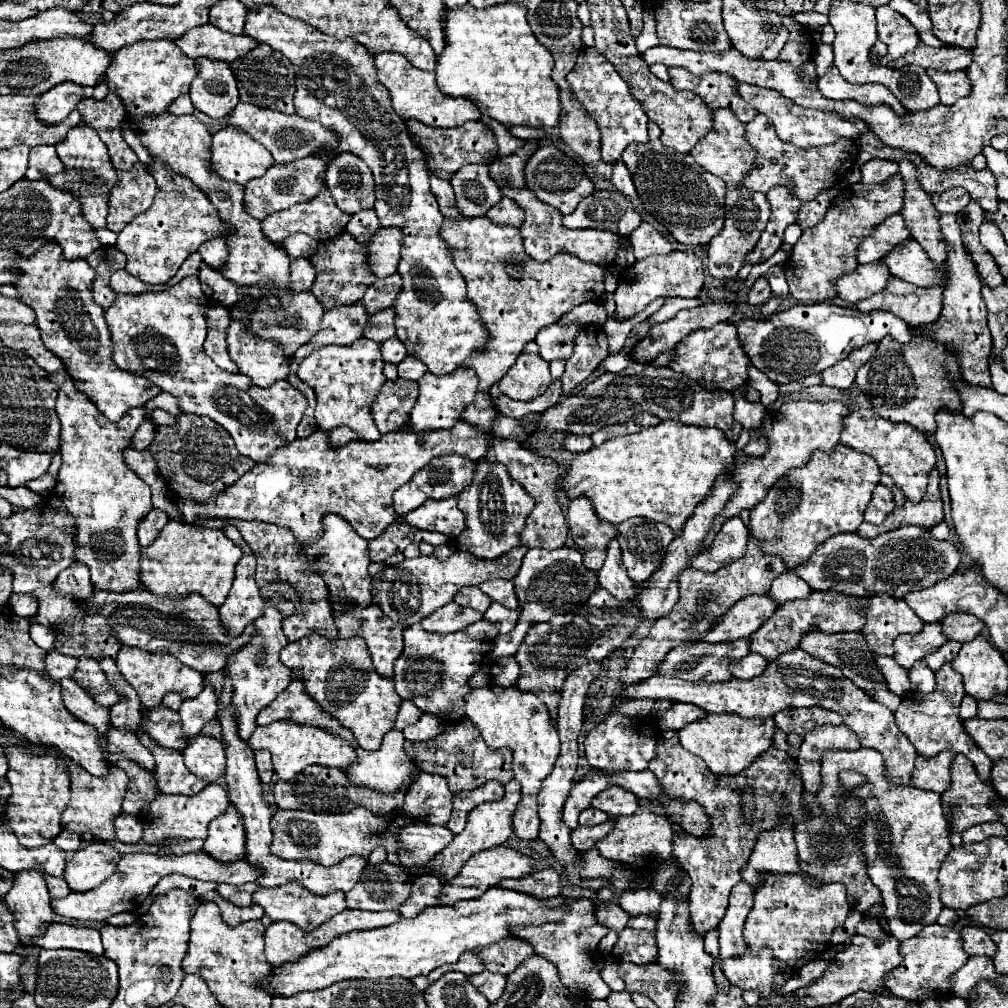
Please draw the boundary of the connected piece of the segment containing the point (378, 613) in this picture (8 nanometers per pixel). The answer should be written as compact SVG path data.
M351 605L347 611L333 615L333 619L335 619L335 625L337 625L339 637L341 637L341 635L345 635L345 637L351 637L351 635L363 637L365 643L367 643L367 649L369 649L369 653L371 653L375 671L377 671L379 675L383 675L383 677L393 679L393 663L395 663L395 659L399 657L401 647L403 647L403 625L391 621L391 619L389 619L387 615L383 615L383 611L381 611L379 607L375 607L375 605L371 605L371 607L355 607L355 605Z

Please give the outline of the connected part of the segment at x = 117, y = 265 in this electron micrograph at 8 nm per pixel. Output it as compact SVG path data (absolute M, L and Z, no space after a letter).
M99 247L97 251L93 251L89 257L87 257L87 263L97 271L97 279L95 279L95 285L93 285L93 295L95 295L95 301L101 305L101 307L109 307L113 301L115 301L115 295L109 295L105 297L103 295L103 287L109 287L109 277L123 269L125 267L125 255L115 249L115 247Z

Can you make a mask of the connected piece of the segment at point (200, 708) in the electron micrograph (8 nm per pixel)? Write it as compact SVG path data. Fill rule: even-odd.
M205 687L197 699L185 701L179 709L179 715L183 719L185 733L189 737L195 737L201 731L201 727L207 721L215 719L215 715L217 715L217 701L215 701L213 689Z

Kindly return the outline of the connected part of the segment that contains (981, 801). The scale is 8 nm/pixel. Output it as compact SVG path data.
M957 755L953 765L951 765L951 789L947 789L943 795L941 795L941 803L943 803L943 813L945 813L945 819L949 821L949 825L957 831L965 831L967 827L973 827L973 825L981 825L981 823L993 823L993 821L999 821L999 815L995 813L993 809L993 803L995 801L1001 801L1001 797L995 793L991 781L981 781L973 763L963 757L963 755Z

